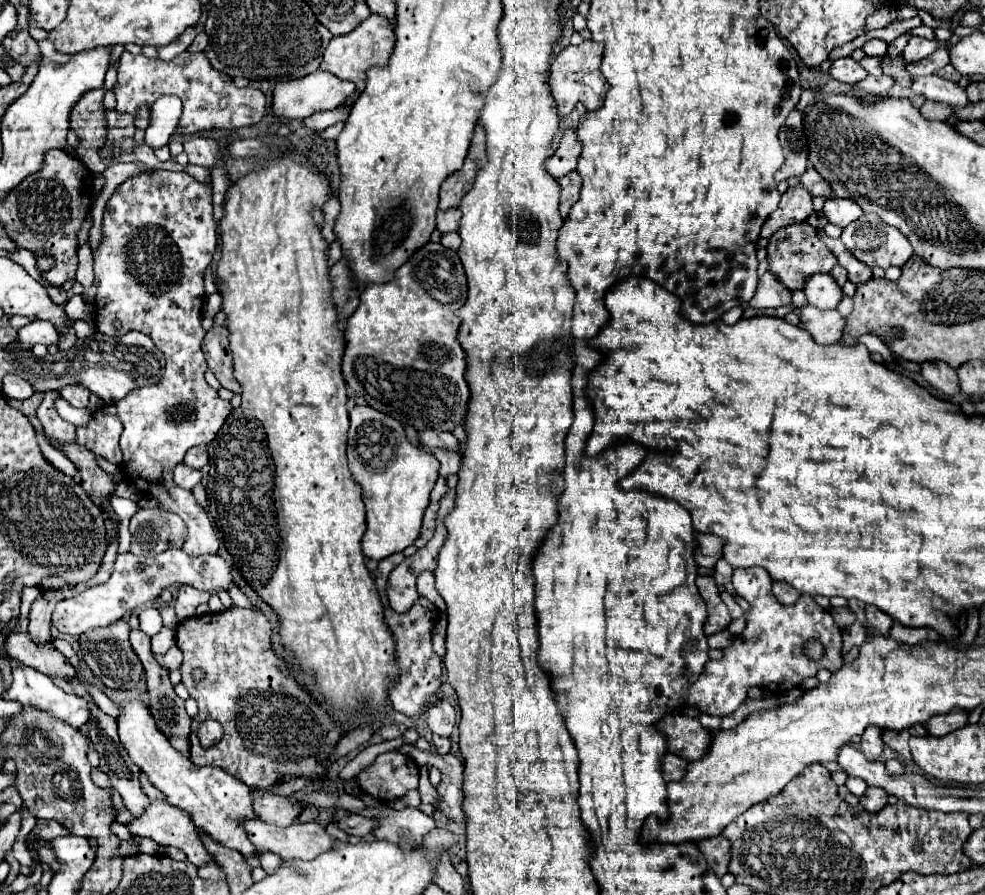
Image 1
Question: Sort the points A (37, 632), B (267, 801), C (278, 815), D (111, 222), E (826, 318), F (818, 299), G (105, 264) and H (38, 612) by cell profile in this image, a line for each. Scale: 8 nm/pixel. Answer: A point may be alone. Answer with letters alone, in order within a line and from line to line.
A H
B C
D G
E
F

